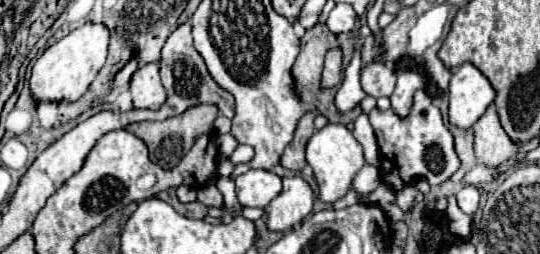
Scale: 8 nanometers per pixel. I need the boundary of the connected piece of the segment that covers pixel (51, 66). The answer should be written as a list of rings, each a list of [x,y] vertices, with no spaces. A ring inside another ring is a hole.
[[[85,23],[65,35],[61,41],[51,45],[33,65],[31,71],[31,93],[35,101],[77,101],[91,85],[99,69],[107,59],[109,45],[109,27],[103,23]]]

